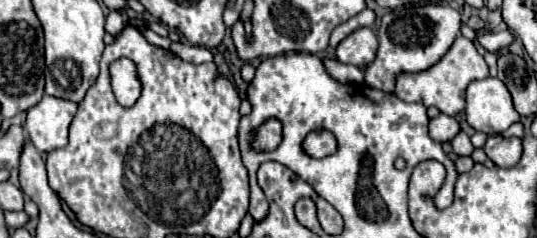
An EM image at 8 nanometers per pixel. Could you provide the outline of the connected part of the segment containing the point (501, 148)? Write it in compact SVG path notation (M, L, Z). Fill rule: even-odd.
M491 134L483 146L487 158L491 158L497 166L509 168L519 162L521 158L521 140L519 138L505 138L501 134Z

